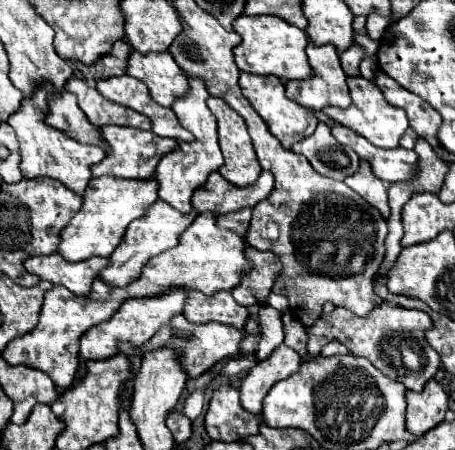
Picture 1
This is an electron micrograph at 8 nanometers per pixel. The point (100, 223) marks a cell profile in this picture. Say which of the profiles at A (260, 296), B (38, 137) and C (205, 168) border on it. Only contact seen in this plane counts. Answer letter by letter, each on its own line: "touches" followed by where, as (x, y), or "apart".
A: apart
B: touches (87, 185)
C: touches (158, 186)

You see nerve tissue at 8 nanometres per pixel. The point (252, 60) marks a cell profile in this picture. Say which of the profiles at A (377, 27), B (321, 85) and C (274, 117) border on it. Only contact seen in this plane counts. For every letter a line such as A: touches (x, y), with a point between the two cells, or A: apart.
A: apart
B: touches (309, 66)
C: touches (262, 75)

